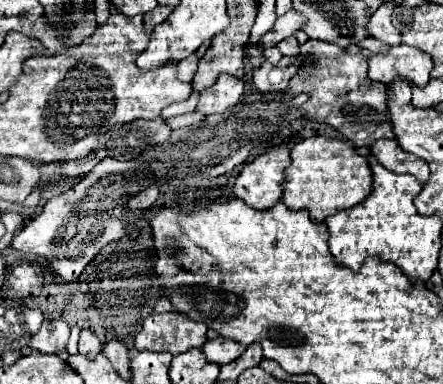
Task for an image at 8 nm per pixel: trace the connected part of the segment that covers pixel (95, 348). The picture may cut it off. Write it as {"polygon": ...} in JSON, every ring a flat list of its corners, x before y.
{"polygon":[[81,330,81,338,79,338,79,352,87,358,93,358,101,352,103,344,99,342,99,338,91,332,91,330]]}

